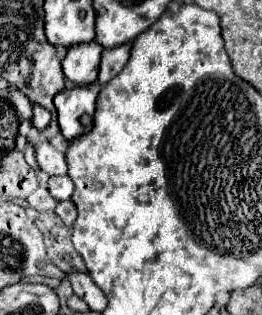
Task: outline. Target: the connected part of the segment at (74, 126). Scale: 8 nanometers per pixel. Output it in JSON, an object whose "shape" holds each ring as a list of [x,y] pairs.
{"shape":[[[99,82],[63,88],[55,96],[55,106],[59,114],[59,126],[67,140],[91,130],[89,120],[93,120],[95,104],[99,98]]]}

